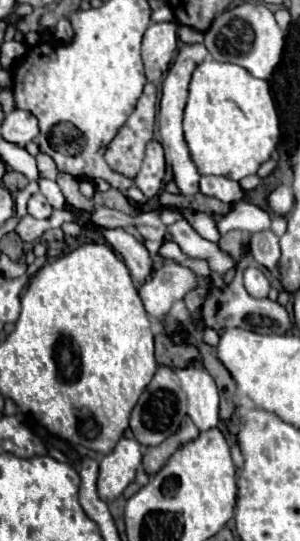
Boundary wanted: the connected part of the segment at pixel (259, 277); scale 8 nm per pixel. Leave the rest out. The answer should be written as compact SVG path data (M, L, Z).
M250 265L244 271L244 287L252 297L268 297L270 291L270 281L266 279L264 271L258 265Z

